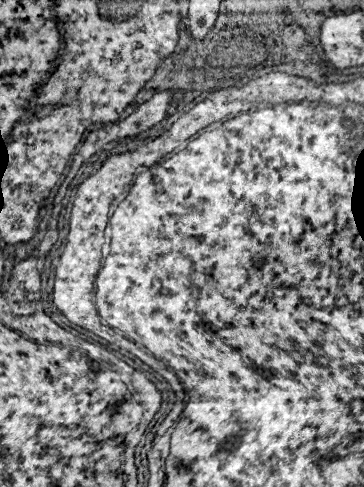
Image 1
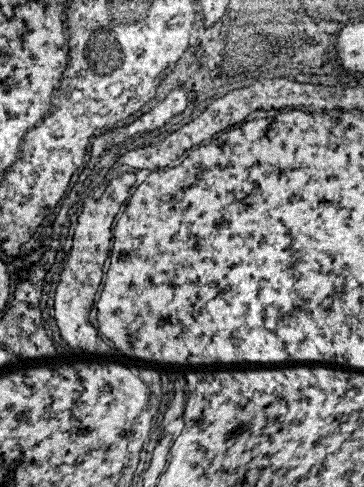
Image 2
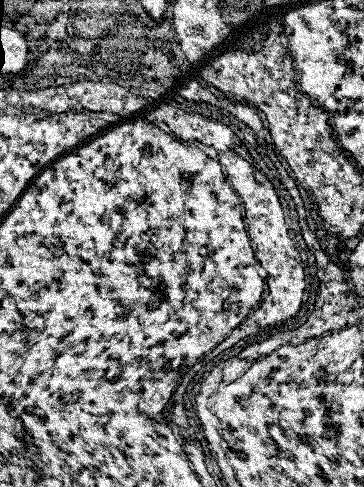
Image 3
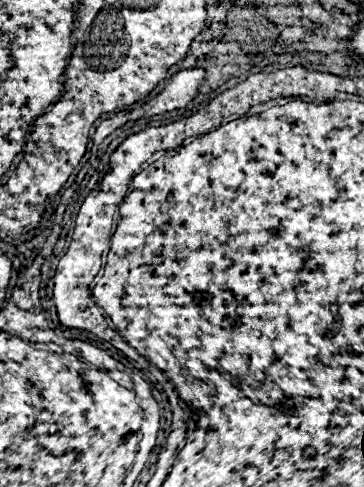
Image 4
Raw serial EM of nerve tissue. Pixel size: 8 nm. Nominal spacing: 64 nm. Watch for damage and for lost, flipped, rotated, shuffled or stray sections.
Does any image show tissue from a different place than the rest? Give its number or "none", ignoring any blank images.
none

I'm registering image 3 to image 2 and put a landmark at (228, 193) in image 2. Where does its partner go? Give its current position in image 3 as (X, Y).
(127, 169)

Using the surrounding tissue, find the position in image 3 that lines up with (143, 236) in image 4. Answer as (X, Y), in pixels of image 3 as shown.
(213, 227)

